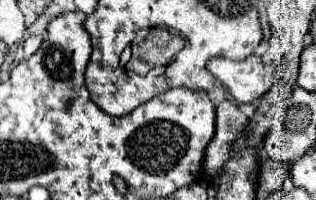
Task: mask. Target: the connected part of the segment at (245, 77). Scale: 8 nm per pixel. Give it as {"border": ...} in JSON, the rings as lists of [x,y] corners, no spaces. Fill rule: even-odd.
{"border":[[[251,54],[247,60],[235,62],[227,58],[213,58],[207,62],[209,72],[223,82],[231,98],[239,104],[249,104],[255,98],[271,90],[277,72],[273,66],[263,66],[257,54]]]}

